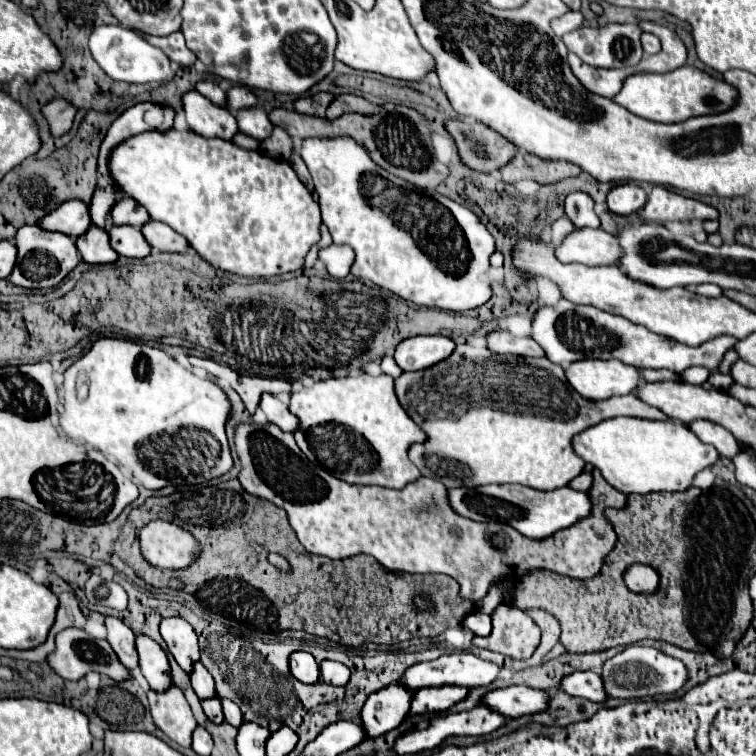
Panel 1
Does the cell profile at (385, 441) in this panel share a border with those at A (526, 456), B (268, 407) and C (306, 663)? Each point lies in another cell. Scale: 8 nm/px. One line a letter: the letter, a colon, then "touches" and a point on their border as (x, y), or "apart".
A: touches (412, 421)
B: touches (297, 420)
C: apart

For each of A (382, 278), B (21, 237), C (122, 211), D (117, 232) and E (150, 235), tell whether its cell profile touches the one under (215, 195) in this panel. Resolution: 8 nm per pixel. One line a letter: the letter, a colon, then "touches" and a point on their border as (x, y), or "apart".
A: touches (320, 212)
B: apart
C: touches (139, 203)
D: apart
E: touches (172, 229)

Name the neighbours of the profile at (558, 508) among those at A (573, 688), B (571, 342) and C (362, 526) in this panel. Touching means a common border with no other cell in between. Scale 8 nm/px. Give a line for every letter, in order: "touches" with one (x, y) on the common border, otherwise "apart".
A: apart
B: apart
C: touches (514, 527)

